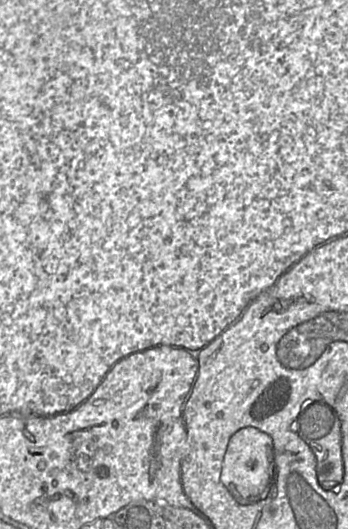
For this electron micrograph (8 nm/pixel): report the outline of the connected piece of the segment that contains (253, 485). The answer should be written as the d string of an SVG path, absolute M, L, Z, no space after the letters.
M247 426L236 431L229 439L223 458L220 479L230 496L241 505L253 505L262 500L270 488L274 473L272 438L265 432Z

